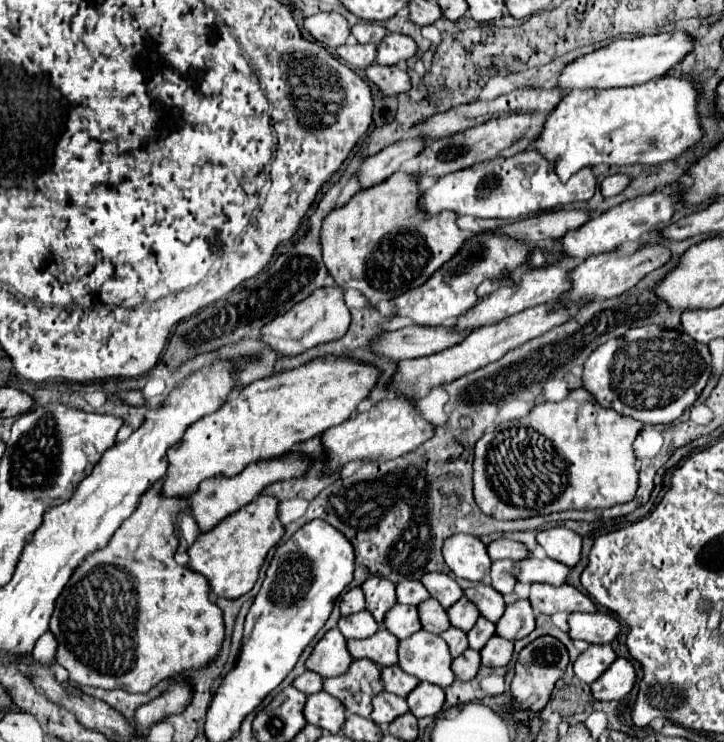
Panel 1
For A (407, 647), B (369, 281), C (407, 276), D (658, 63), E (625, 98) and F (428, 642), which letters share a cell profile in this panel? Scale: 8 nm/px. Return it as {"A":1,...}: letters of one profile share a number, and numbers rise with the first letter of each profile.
{"A":1,"B":2,"C":2,"D":3,"E":4,"F":1}

